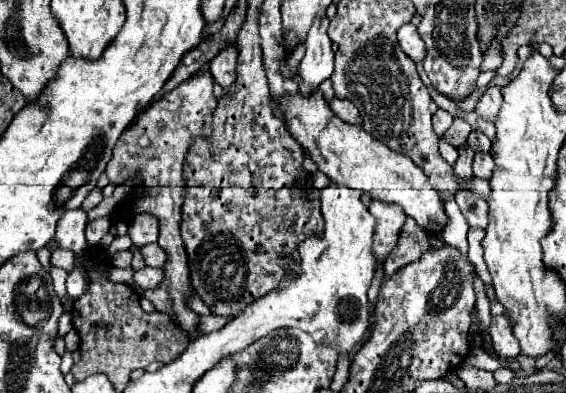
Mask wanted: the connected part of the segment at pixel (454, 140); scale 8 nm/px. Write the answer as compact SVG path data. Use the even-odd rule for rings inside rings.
M455 117L451 128L444 133L442 138L454 147L461 147L467 143L467 137L471 131L473 131L473 127L465 119Z

